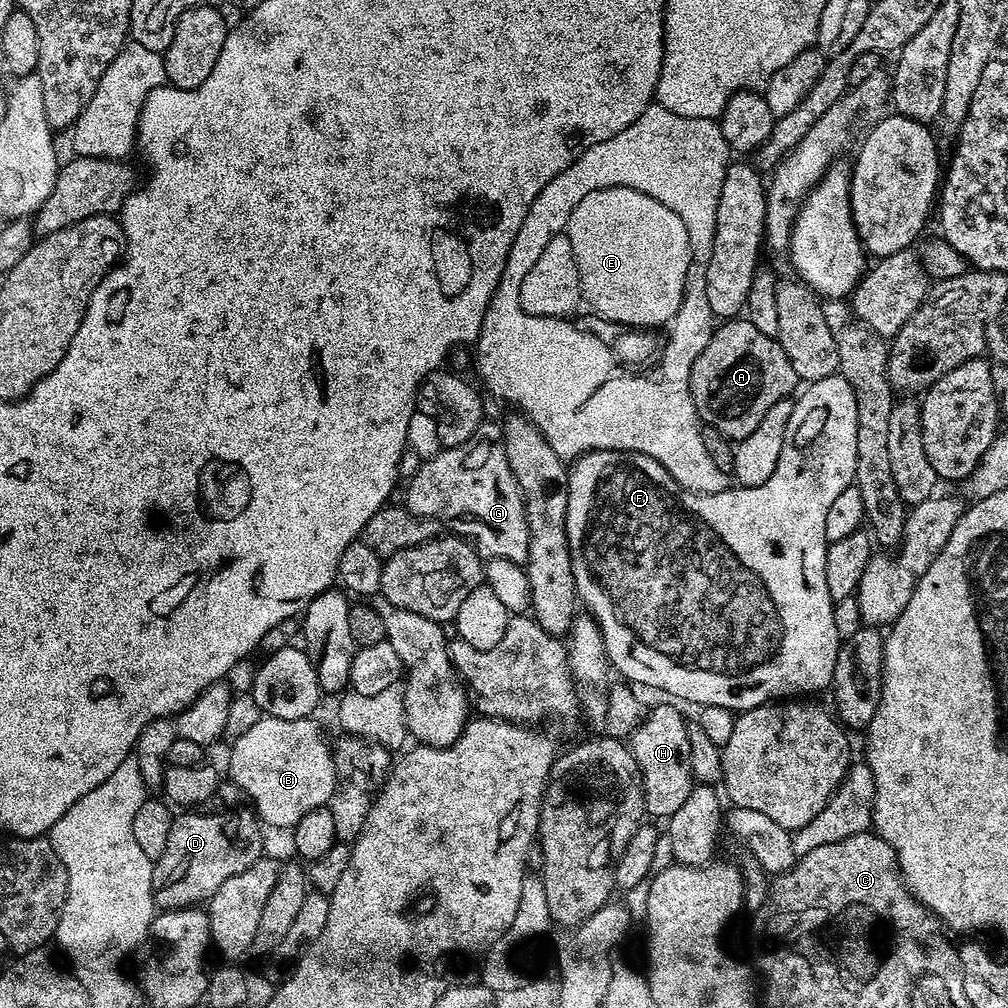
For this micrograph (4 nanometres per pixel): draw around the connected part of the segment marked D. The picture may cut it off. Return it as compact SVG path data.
M188 810L183 814L177 815L172 822L170 830L170 838L166 842L166 850L162 850L162 854L154 861L152 869L152 891L154 893L154 904L157 909L167 910L169 908L190 908L193 906L203 905L211 900L212 895L218 890L218 886L222 886L222 882L226 882L226 878L234 878L234 874L242 874L242 870L250 870L250 866L254 866L256 860L261 859L264 848L264 840L260 837L260 828L262 829L261 821L258 819L255 811L247 810L248 812L240 812L244 810L232 810L229 816L203 816L203 811Z

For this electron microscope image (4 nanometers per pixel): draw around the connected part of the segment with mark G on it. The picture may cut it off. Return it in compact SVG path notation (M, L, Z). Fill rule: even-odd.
M499 439L479 440L475 441L476 448L445 447L432 460L423 461L419 465L421 468L413 474L412 481L408 484L406 507L416 516L434 518L444 526L452 524L451 531L475 545L485 557L512 560L523 565L528 558L530 539L524 491L510 466L503 443Z

